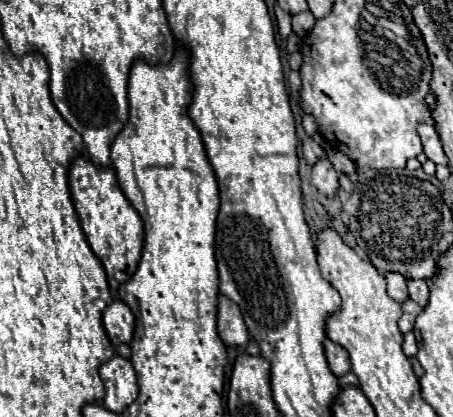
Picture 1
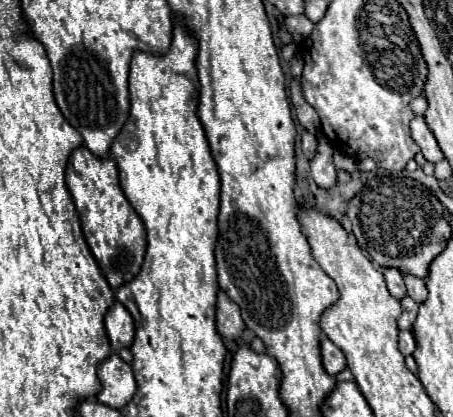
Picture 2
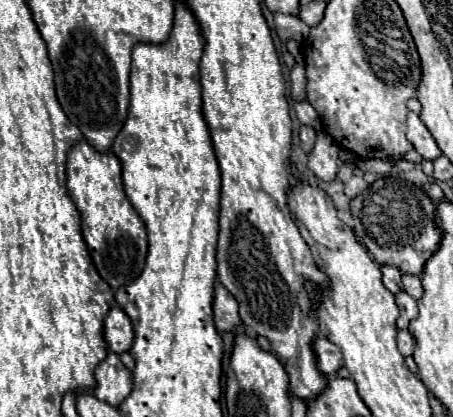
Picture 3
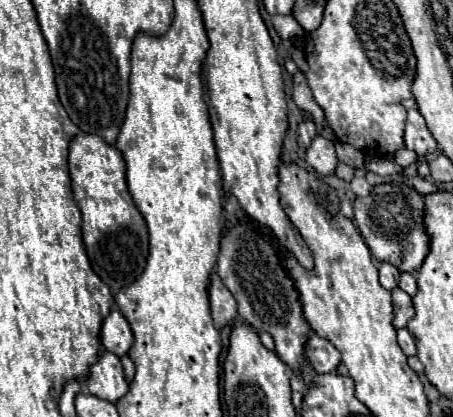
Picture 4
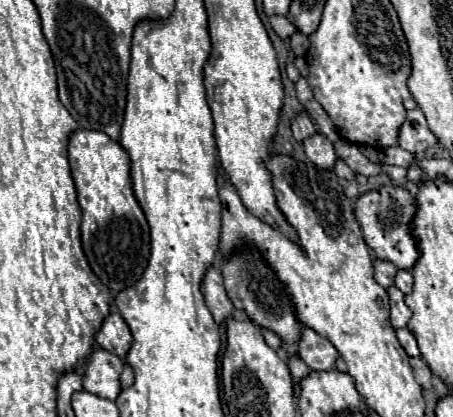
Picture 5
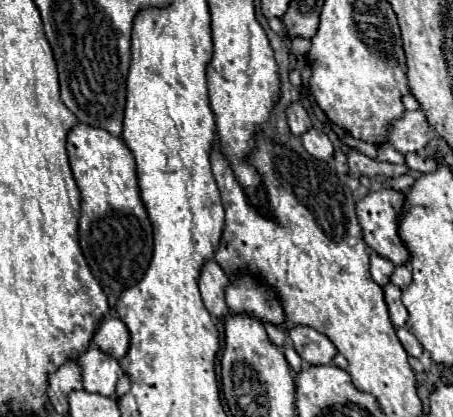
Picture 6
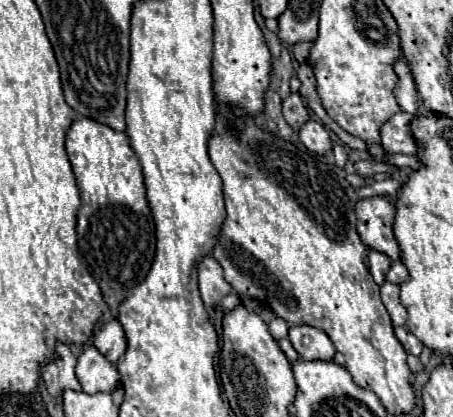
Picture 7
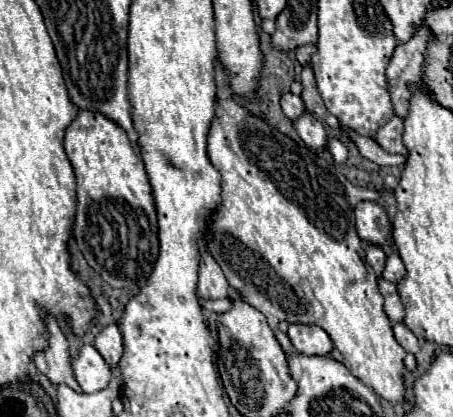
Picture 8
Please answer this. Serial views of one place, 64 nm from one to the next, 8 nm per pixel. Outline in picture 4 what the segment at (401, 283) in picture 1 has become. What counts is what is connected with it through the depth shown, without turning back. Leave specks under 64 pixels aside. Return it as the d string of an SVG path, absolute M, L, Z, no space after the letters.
M380 262L378 264L378 274L380 274L380 284L386 288L386 290L394 290L398 284L398 276L400 276L400 270L388 262Z

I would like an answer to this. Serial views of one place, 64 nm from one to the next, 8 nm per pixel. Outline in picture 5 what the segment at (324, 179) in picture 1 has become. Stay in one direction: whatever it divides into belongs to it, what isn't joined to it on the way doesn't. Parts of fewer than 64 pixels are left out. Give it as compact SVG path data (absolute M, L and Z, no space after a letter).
M314 134L312 138L308 138L304 142L304 150L306 150L306 156L312 164L316 164L318 168L324 168L324 170L332 170L334 164L336 164L336 152L334 152L334 146L328 138L320 136L320 134Z

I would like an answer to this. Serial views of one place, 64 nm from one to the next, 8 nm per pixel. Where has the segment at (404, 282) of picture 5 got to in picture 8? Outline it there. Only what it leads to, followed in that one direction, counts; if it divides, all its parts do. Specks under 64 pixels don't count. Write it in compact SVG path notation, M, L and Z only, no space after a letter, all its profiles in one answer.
M392 252L388 256L388 262L386 262L386 268L384 268L382 278L388 280L388 282L394 282L394 284L404 278L404 262L400 260L400 256L396 252Z

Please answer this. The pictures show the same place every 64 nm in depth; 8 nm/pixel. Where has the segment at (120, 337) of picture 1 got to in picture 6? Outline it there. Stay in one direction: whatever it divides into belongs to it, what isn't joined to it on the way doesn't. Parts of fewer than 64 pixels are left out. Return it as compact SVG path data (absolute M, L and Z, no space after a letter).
M112 316L106 322L102 322L98 332L94 334L94 342L102 352L106 352L106 354L114 356L116 360L120 360L128 352L130 332L128 332L126 324L120 318Z

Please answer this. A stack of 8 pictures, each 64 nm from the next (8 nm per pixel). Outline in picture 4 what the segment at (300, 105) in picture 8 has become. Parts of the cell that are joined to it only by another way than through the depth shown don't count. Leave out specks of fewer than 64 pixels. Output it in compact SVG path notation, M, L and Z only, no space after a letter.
M302 120L300 126L298 126L298 136L300 136L300 142L304 144L304 148L308 148L308 144L314 140L316 136L316 126L312 120Z

